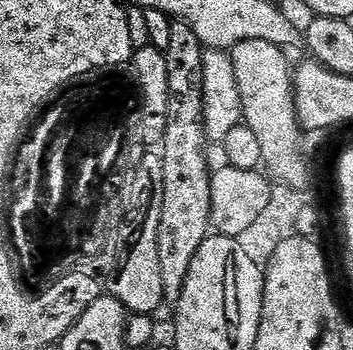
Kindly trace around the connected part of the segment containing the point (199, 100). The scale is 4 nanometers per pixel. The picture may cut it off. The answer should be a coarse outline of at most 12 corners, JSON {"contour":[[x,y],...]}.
{"contour":[[171,20],[160,271],[176,307],[211,236],[204,55]]}

